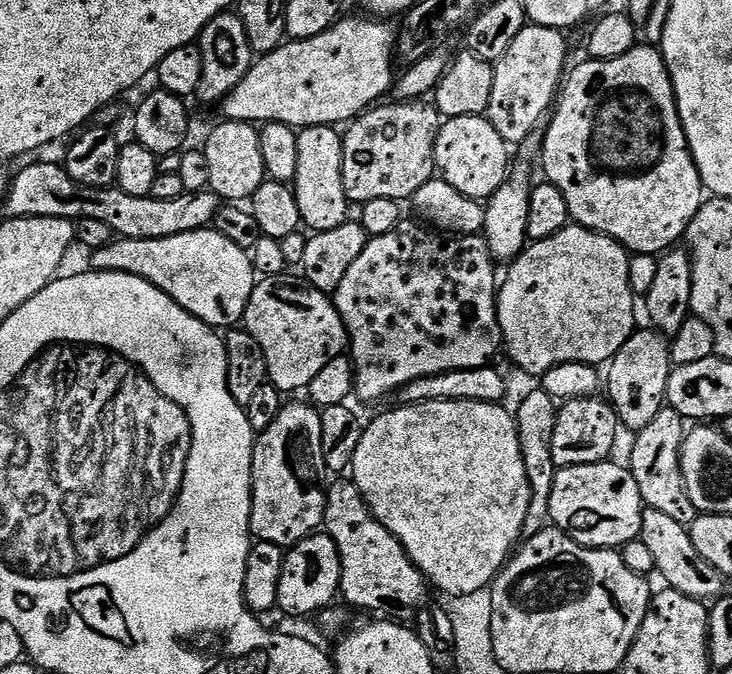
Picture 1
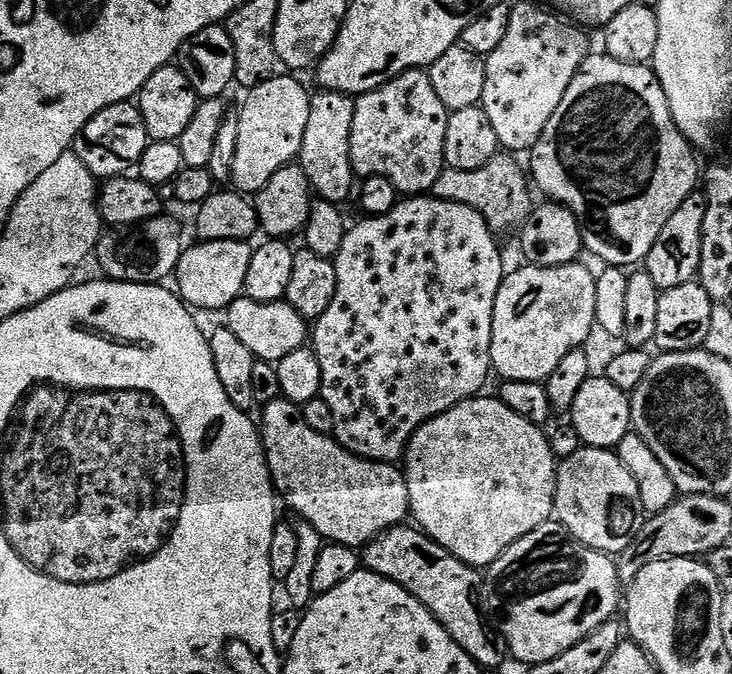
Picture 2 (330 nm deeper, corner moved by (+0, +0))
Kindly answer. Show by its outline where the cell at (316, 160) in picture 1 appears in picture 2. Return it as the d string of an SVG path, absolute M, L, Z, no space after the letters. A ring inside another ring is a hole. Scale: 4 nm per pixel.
M320 90L317 93L310 102L310 123L306 125L306 138L302 138L298 163L312 183L313 193L319 199L329 200L340 206L354 192L354 173L350 162L350 126L354 126L356 101L341 92Z

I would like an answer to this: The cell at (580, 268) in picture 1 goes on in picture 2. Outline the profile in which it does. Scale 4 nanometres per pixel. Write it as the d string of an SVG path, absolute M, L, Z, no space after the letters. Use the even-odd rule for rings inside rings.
M584 262L575 264L563 264L562 266L554 266L553 268L537 268L535 266L523 266L517 272L509 271L505 275L502 286L498 290L498 298L494 302L494 330L492 331L492 366L495 375L501 381L517 380L518 382L543 382L547 380L550 374L554 374L558 362L562 362L562 358L566 358L566 354L570 354L575 348L584 348L587 340L591 338L592 332L596 328L596 315L594 314L594 302L597 296L594 295L594 286L596 285L597 273L591 272L584 265Z

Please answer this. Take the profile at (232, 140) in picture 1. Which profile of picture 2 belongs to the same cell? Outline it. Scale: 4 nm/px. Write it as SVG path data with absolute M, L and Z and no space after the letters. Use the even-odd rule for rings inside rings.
M277 74L258 86L247 89L244 105L238 108L238 146L234 149L234 170L230 181L231 187L241 194L255 194L278 174L286 165L293 163L302 150L302 138L306 138L306 125L310 123L310 102L312 96L298 81L295 75Z

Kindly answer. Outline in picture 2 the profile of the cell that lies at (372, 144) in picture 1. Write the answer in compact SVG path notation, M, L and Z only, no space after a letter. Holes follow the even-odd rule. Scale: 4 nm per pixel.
M415 68L378 90L355 97L354 126L350 126L350 162L357 177L381 176L394 182L397 193L428 194L444 170L446 126L450 115L442 106L427 71Z

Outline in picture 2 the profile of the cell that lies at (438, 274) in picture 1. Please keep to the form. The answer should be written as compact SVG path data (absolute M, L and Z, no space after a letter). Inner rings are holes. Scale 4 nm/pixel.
M416 194L411 198L401 199L390 210L381 216L368 216L361 224L352 224L346 238L342 238L342 250L334 257L338 286L334 290L334 302L314 321L310 332L310 347L322 366L322 386L319 399L330 406L334 413L334 438L346 450L355 456L367 460L385 462L403 461L404 453L412 435L430 418L458 406L464 400L471 400L485 391L484 383L488 375L493 375L492 366L492 331L494 330L494 302L498 290L506 275L504 260L500 257L500 248L496 245L497 237L488 227L482 214L470 206L456 201L439 200L433 194Z

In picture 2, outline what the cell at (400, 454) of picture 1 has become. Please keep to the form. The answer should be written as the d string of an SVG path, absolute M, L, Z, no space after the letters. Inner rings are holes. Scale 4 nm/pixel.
M481 394L471 400L464 400L458 406L430 418L410 438L408 450L404 453L402 461L402 471L408 479L408 489L410 490L411 519L415 521L421 532L426 533L434 542L438 542L438 546L442 546L447 552L454 554L454 558L466 562L471 568L486 570L506 549L514 546L514 542L518 542L518 538L530 534L530 530L549 523L553 519L556 506L558 457L552 453L552 445L544 431L543 427L534 425L526 418L522 418L522 414L514 414L514 410L510 410L510 406L503 404L499 398L492 397L491 400L488 394Z

